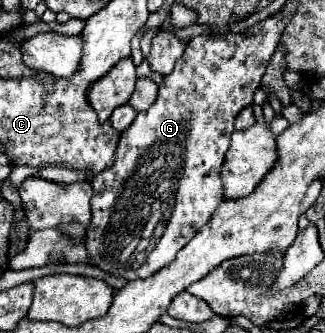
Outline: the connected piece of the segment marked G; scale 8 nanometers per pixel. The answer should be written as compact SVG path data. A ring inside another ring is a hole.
M264 19L260 21L258 25L250 27L246 33L224 33L224 35L198 35L194 39L190 39L190 43L186 45L186 51L184 55L176 61L174 65L174 71L170 75L164 77L164 83L160 85L160 91L158 91L158 99L156 103L144 111L144 113L138 113L138 117L134 119L134 125L130 125L130 129L124 129L122 135L120 135L120 143L118 143L118 149L116 149L116 159L114 159L114 165L102 173L98 173L94 179L92 179L92 189L94 189L94 197L92 197L92 227L88 229L86 233L86 249L88 249L88 255L92 259L92 265L100 267L102 271L108 271L116 277L124 277L124 279L146 279L150 277L152 273L156 273L158 269L162 269L164 265L168 265L170 261L174 261L176 253L194 237L194 233L208 223L210 215L214 213L214 209L218 209L218 205L222 203L222 181L220 181L220 167L224 163L224 153L228 151L230 147L230 135L234 131L234 119L236 115L252 105L252 97L254 97L254 91L260 87L260 79L264 75L264 69L272 57L272 53L276 51L278 47L278 39L286 27L286 21L288 19Z

